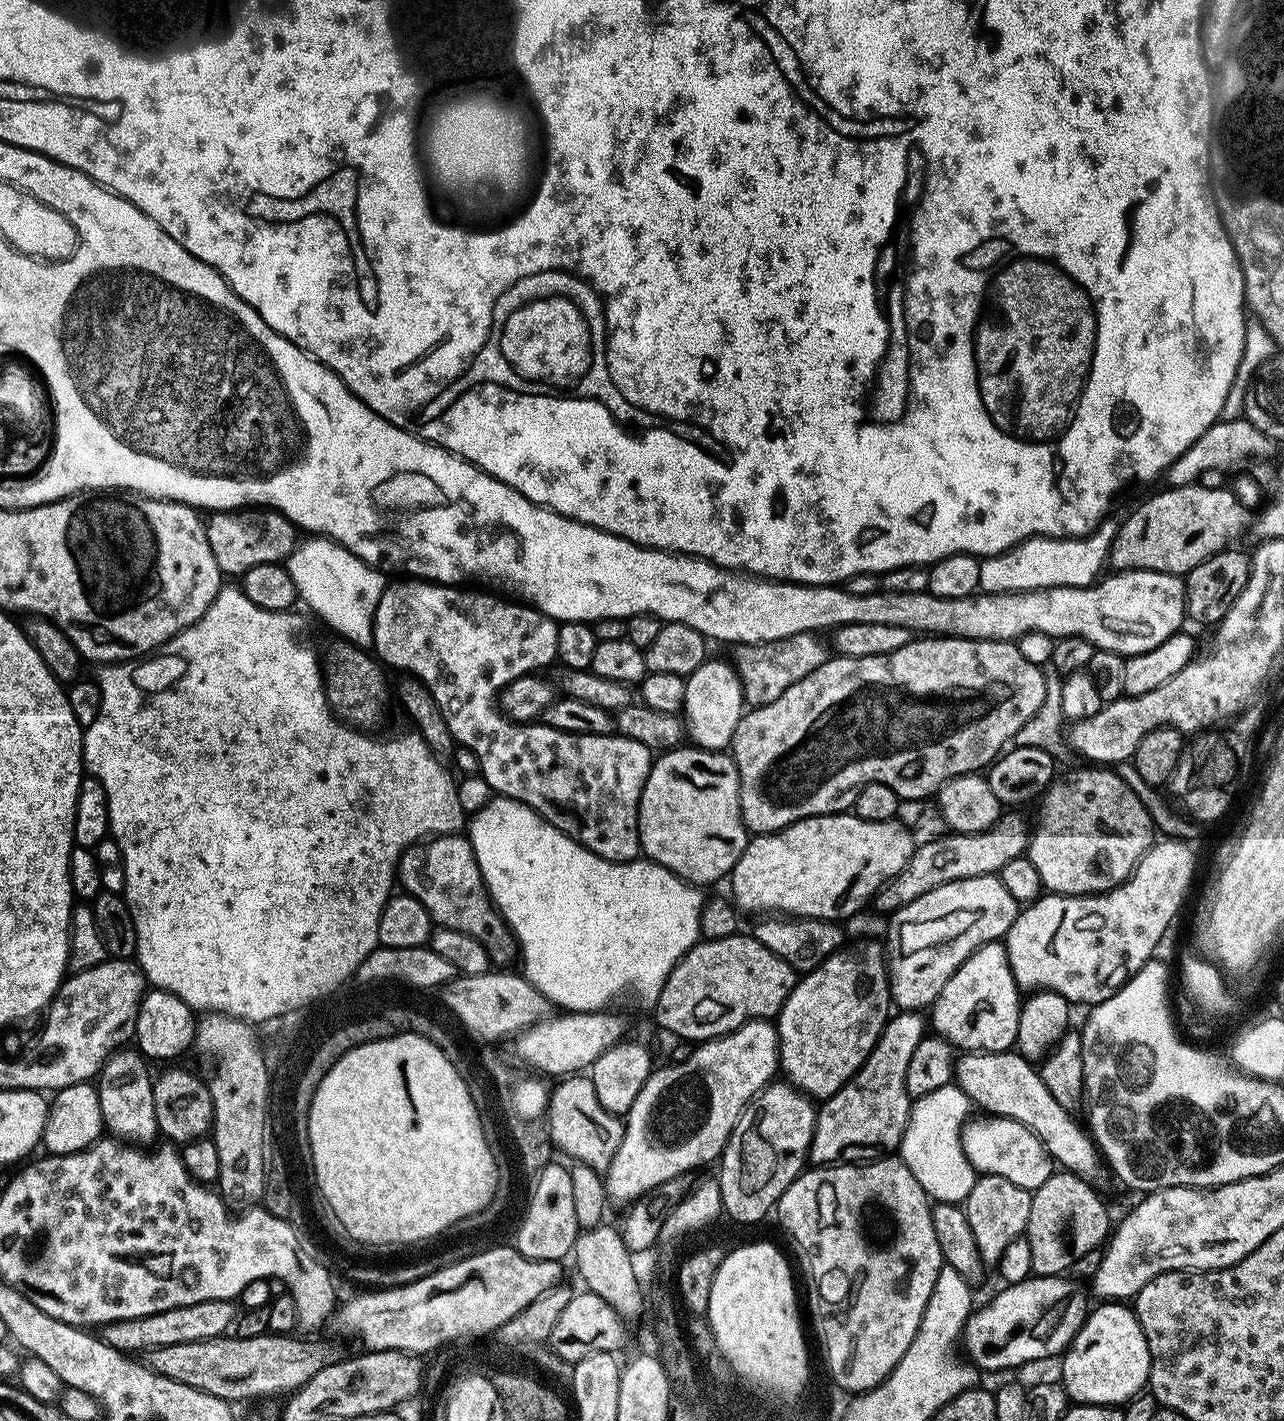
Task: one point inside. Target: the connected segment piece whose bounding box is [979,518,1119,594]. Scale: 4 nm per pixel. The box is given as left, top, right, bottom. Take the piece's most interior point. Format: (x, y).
(1042, 561)

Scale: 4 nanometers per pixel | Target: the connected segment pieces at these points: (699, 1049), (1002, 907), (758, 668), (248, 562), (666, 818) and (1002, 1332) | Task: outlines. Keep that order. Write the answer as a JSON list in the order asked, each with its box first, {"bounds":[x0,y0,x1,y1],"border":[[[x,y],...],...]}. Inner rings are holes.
[{"bounds":[606,1019,780,1206],"border":[[[755,1019],[749,1020],[748,1023],[742,1025],[734,1032],[726,1033],[724,1036],[717,1036],[716,1039],[703,1041],[699,1046],[693,1047],[691,1051],[689,1051],[685,1060],[672,1062],[669,1068],[657,1067],[642,1086],[642,1090],[634,1098],[634,1106],[630,1106],[630,1110],[626,1114],[626,1119],[624,1120],[624,1137],[606,1173],[606,1187],[609,1201],[616,1203],[617,1200],[621,1206],[627,1205],[629,1202],[636,1200],[639,1196],[644,1196],[645,1193],[653,1191],[658,1185],[683,1177],[685,1174],[688,1174],[684,1172],[690,1171],[691,1168],[700,1168],[703,1164],[710,1163],[711,1160],[713,1163],[713,1161],[719,1157],[720,1153],[723,1152],[724,1144],[727,1142],[728,1136],[734,1130],[738,1118],[744,1113],[744,1107],[746,1107],[763,1088],[773,1083],[775,1076],[772,1075],[778,1072],[779,1063],[780,1037],[776,1035],[775,1023],[769,1022],[767,1019]]]},{"bounds":[886,875,1018,1010],"border":[[[999,875],[975,876],[946,882],[922,898],[914,898],[906,906],[891,913],[892,925],[888,928],[886,943],[886,967],[890,985],[890,1000],[900,1010],[924,1010],[942,994],[942,986],[984,944],[991,944],[1007,936],[1018,911],[1016,899],[1006,890]]]},{"bounds":[734,630,830,706],"border":[[[796,630],[784,634],[781,640],[772,640],[769,644],[744,644],[736,652],[734,667],[740,674],[740,684],[744,687],[744,698],[749,705],[759,706],[774,702],[794,682],[806,678],[818,666],[822,666],[830,658],[830,648],[819,640],[812,630]]]},{"bounds":[206,510,298,574],"border":[[[229,510],[212,512],[206,520],[210,550],[218,562],[221,573],[236,572],[243,574],[259,564],[274,564],[283,561],[294,547],[298,535],[295,527],[287,523],[272,524],[268,532],[260,524],[256,524],[256,516],[252,510]]]},{"bounds":[636,746,750,886],"border":[[[695,746],[670,748],[657,755],[640,792],[636,829],[640,831],[643,855],[663,868],[669,868],[681,880],[693,886],[705,886],[723,876],[725,879],[750,839],[740,816],[740,775],[735,760],[723,751],[709,752],[707,748]]]},{"bounds":[964,1274,1090,1372],"border":[[[1033,1274],[1027,1280],[1001,1289],[985,1308],[977,1307],[973,1311],[964,1328],[966,1344],[968,1340],[967,1359],[983,1371],[985,1368],[996,1372],[999,1368],[1016,1368],[1047,1356],[1059,1357],[1078,1334],[1090,1311],[1090,1296],[1085,1285],[1064,1274]]]}]

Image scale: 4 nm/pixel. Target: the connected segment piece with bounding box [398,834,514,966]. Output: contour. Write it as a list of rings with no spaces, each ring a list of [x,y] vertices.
[[[440,834],[427,842],[405,848],[398,861],[398,880],[404,883],[403,891],[407,895],[422,902],[437,925],[457,929],[470,934],[475,940],[481,940],[493,965],[511,965],[508,963],[512,956],[514,960],[514,937],[504,917],[488,899],[488,890],[472,848],[463,835]]]

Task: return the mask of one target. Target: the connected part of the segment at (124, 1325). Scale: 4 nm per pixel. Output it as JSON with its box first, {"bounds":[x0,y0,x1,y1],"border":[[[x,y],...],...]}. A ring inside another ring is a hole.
{"bounds":[98,1300,238,1354],"border":[[[231,1300],[194,1302],[194,1306],[178,1306],[174,1310],[166,1310],[142,1318],[110,1322],[99,1329],[98,1335],[119,1352],[144,1354],[162,1346],[178,1346],[178,1342],[198,1342],[206,1338],[225,1335],[238,1320],[235,1307],[237,1308],[237,1305]]]}

